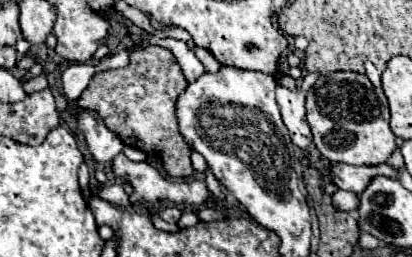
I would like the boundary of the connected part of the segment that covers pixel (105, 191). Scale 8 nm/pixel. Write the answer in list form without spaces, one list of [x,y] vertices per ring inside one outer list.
[[[103,184],[99,188],[91,188],[91,192],[95,196],[99,196],[101,200],[113,204],[113,206],[119,206],[119,208],[129,208],[129,196],[125,194],[123,186],[121,184]]]

